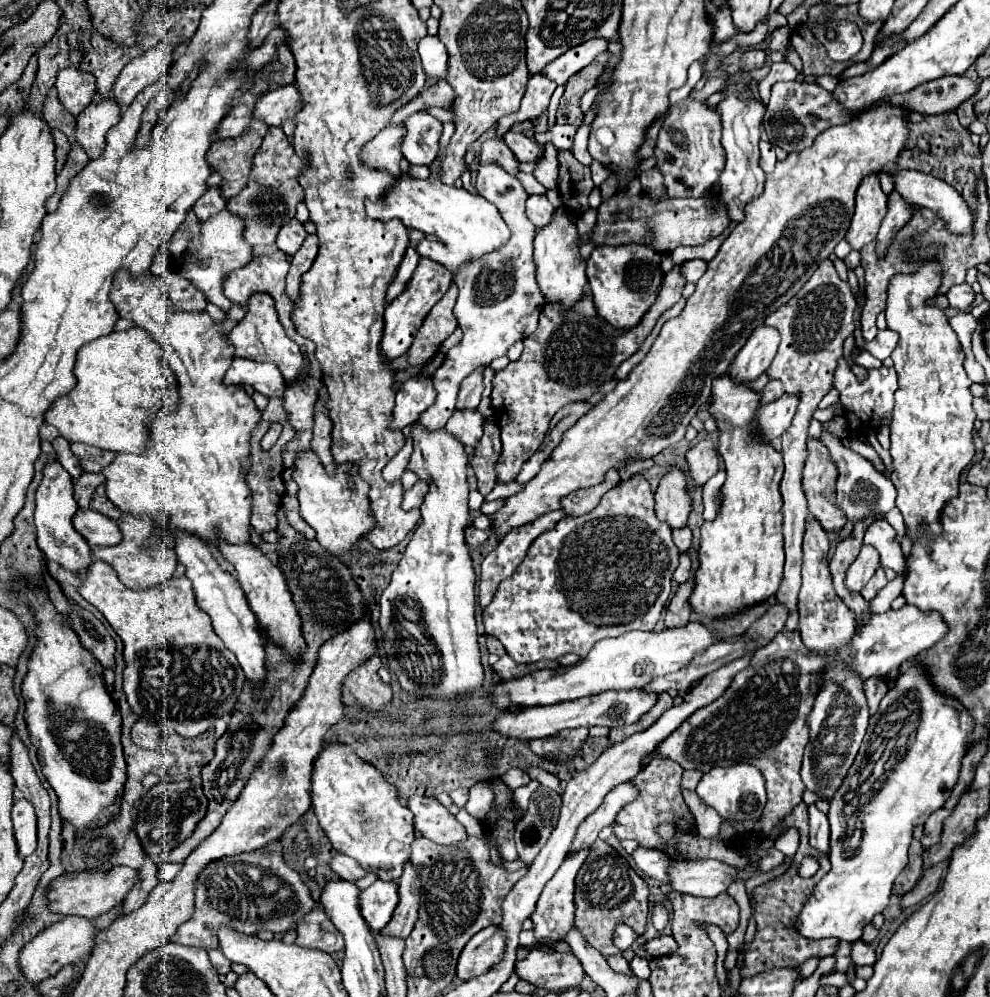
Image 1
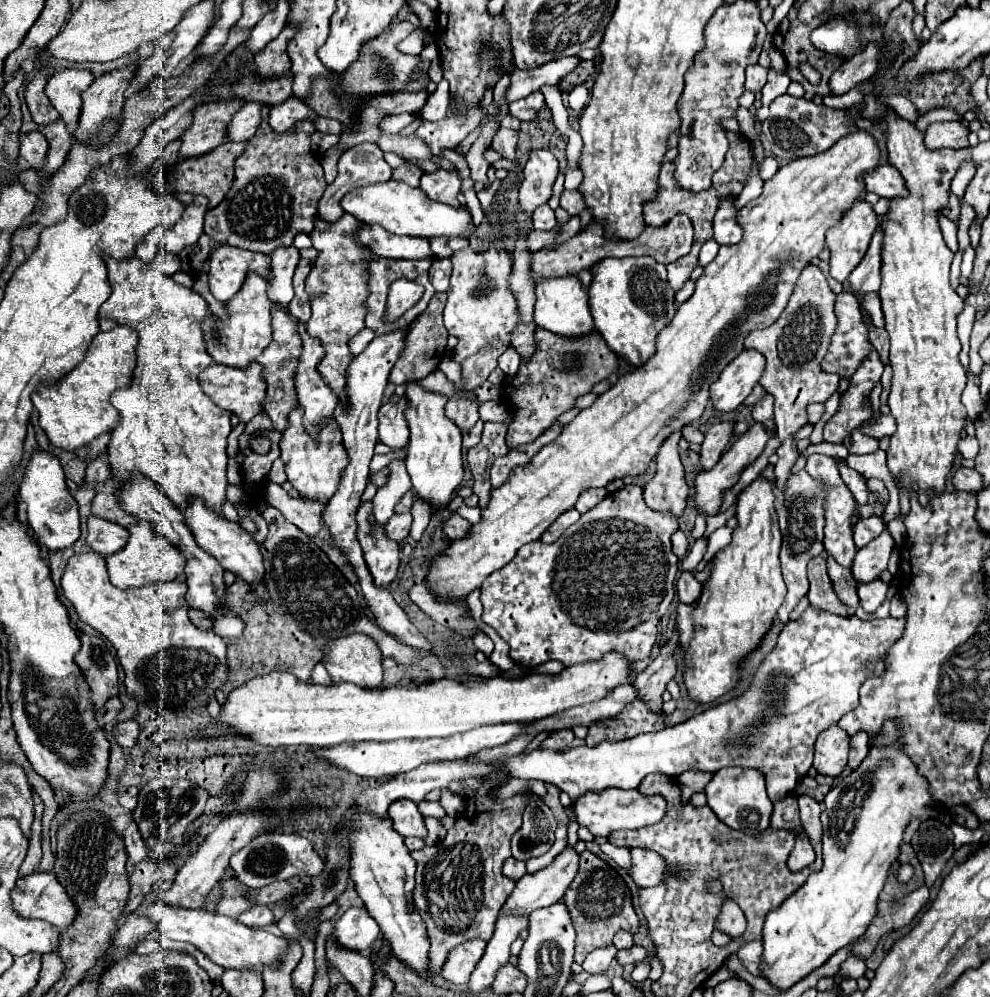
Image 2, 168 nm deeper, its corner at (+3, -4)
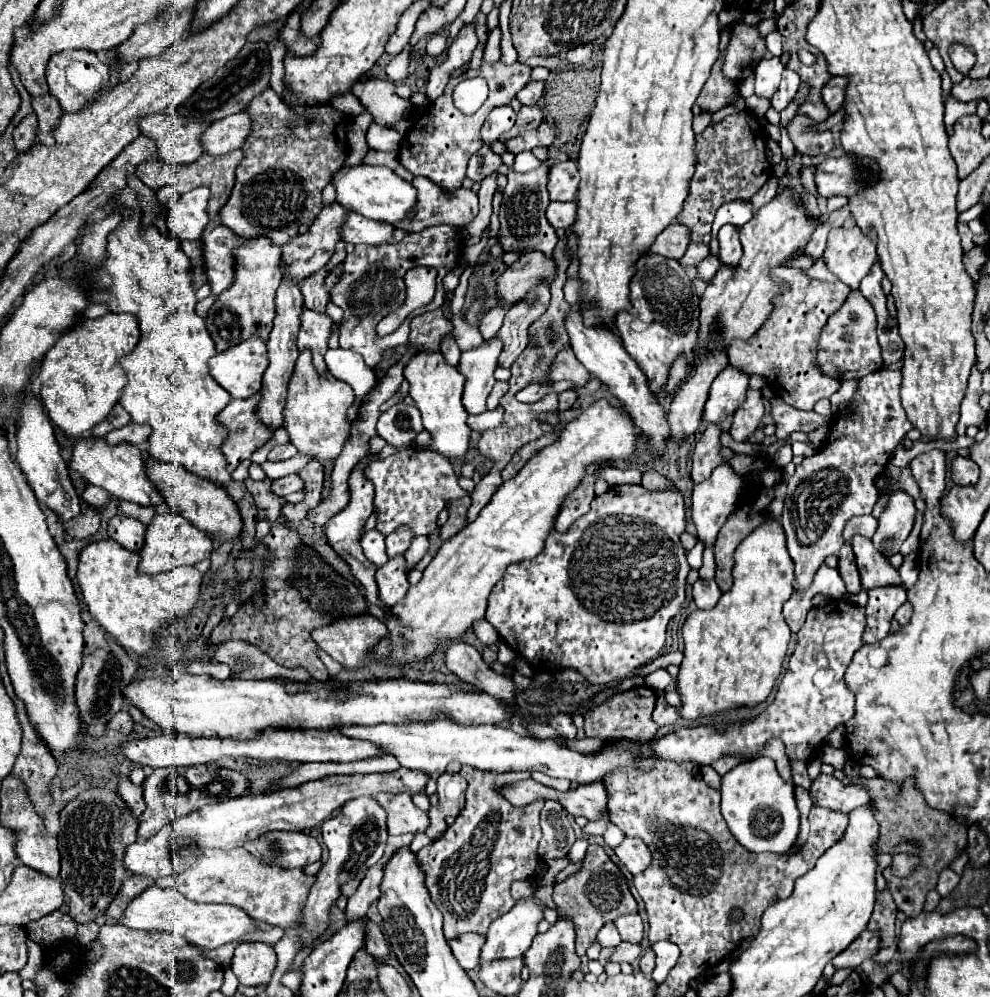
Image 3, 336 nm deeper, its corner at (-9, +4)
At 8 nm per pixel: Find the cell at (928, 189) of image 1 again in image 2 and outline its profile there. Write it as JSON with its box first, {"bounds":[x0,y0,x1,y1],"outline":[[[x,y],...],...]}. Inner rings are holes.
{"bounds":[862,164,908,198],"outline":[[[882,164],[882,166],[878,166],[878,170],[870,170],[862,178],[864,178],[866,190],[874,192],[878,196],[904,198],[908,194],[902,174],[898,170],[894,170],[894,166],[890,166],[890,164]]]}

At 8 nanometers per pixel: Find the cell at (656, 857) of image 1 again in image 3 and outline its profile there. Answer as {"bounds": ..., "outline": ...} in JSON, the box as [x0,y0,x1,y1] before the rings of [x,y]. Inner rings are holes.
{"bounds":[602,824,622,848],"outline":[[[608,824],[608,828],[606,828],[606,832],[602,834],[602,838],[604,838],[604,842],[606,842],[610,848],[618,846],[618,842],[622,840],[622,836],[620,836],[620,828],[618,828],[616,824]]]}

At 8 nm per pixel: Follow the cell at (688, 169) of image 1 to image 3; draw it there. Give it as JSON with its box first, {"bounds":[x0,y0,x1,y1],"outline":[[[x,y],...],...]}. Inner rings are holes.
{"bounds":[722,24,766,82],"outline":[[[732,24],[730,26],[730,44],[724,52],[722,72],[732,80],[740,82],[742,76],[752,74],[754,66],[762,60],[766,52],[764,38],[758,36],[756,26]]]}

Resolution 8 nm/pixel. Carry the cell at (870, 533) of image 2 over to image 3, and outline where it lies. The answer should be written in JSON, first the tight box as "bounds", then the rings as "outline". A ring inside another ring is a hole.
{"bounds":[842,516,878,542],"outline":[[[858,516],[858,518],[852,518],[850,522],[846,522],[844,526],[844,532],[842,532],[842,538],[844,542],[852,540],[856,534],[864,536],[864,538],[872,538],[872,534],[876,532],[876,526],[878,526],[878,520],[874,516]]]}

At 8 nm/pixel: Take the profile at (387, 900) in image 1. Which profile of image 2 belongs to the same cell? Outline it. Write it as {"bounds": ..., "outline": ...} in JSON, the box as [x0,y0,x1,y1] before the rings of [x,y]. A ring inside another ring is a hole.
{"bounds":[334,906,380,950],"outline":[[[352,906],[336,922],[334,934],[338,934],[338,942],[342,942],[342,946],[368,950],[380,938],[380,928],[378,922],[368,914],[366,906]]]}

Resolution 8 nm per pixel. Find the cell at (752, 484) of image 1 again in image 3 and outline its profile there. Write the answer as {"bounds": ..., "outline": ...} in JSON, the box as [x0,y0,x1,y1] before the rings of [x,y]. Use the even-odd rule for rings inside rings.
{"bounds":[678,518,794,720],"outline":[[[768,518],[758,526],[734,554],[734,586],[722,594],[718,606],[712,610],[694,610],[682,628],[684,634],[684,660],[678,674],[680,716],[686,720],[698,720],[702,716],[720,714],[734,708],[754,708],[766,702],[786,656],[790,642],[790,628],[782,618],[782,606],[794,592],[794,564],[786,554],[786,538],[778,520]]]}

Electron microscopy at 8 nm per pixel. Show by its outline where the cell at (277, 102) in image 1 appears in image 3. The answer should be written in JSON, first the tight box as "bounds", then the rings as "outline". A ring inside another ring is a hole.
{"bounds":[200,112,250,156],"outline":[[[242,112],[212,122],[200,138],[204,154],[222,156],[232,150],[238,150],[242,142],[246,142],[248,130],[250,130],[250,118],[246,118],[246,114]]]}

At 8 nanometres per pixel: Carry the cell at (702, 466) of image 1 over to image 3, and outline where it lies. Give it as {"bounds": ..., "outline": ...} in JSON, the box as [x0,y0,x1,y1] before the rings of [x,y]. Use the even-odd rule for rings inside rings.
{"bounds":[730,388,764,442],"outline":[[[748,388],[746,400],[734,412],[734,420],[732,420],[732,428],[730,428],[732,438],[740,440],[740,442],[746,442],[754,434],[754,430],[758,428],[762,416],[764,416],[762,394],[760,394],[760,390]]]}

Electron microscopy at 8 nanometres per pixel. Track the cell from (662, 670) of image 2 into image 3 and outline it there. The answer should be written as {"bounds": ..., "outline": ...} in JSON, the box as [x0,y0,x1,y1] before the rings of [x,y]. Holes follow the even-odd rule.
{"bounds":[652,690,678,726],"outline":[[[656,690],[656,694],[658,694],[658,702],[656,702],[652,720],[654,720],[658,726],[674,726],[676,720],[678,720],[678,708],[666,704],[666,700],[664,700],[664,692]]]}

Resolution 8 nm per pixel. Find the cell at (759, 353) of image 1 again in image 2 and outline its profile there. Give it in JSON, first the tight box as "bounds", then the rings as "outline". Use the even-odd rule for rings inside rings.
{"bounds":[712,350,766,412],"outline":[[[742,350],[734,362],[730,362],[718,382],[712,384],[712,404],[716,410],[728,412],[734,410],[738,404],[744,402],[744,398],[752,392],[754,384],[762,378],[766,366],[764,354],[758,350]]]}

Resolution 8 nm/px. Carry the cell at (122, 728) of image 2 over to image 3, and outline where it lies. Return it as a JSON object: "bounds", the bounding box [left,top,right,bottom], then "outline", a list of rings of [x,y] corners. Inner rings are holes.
{"bounds":[108,710,134,734],"outline":[[[120,710],[118,714],[114,714],[114,718],[110,718],[110,722],[108,722],[108,728],[116,730],[116,732],[122,732],[122,734],[130,734],[132,726],[134,726],[132,716],[126,710]]]}

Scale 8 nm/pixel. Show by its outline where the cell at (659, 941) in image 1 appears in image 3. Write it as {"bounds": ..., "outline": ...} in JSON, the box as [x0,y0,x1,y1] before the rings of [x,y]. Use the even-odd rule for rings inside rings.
{"bounds":[610,942,642,964],"outline":[[[622,942],[614,948],[614,952],[610,954],[610,962],[628,962],[632,964],[634,960],[638,960],[642,954],[642,946],[640,944],[630,944],[630,942]]]}

